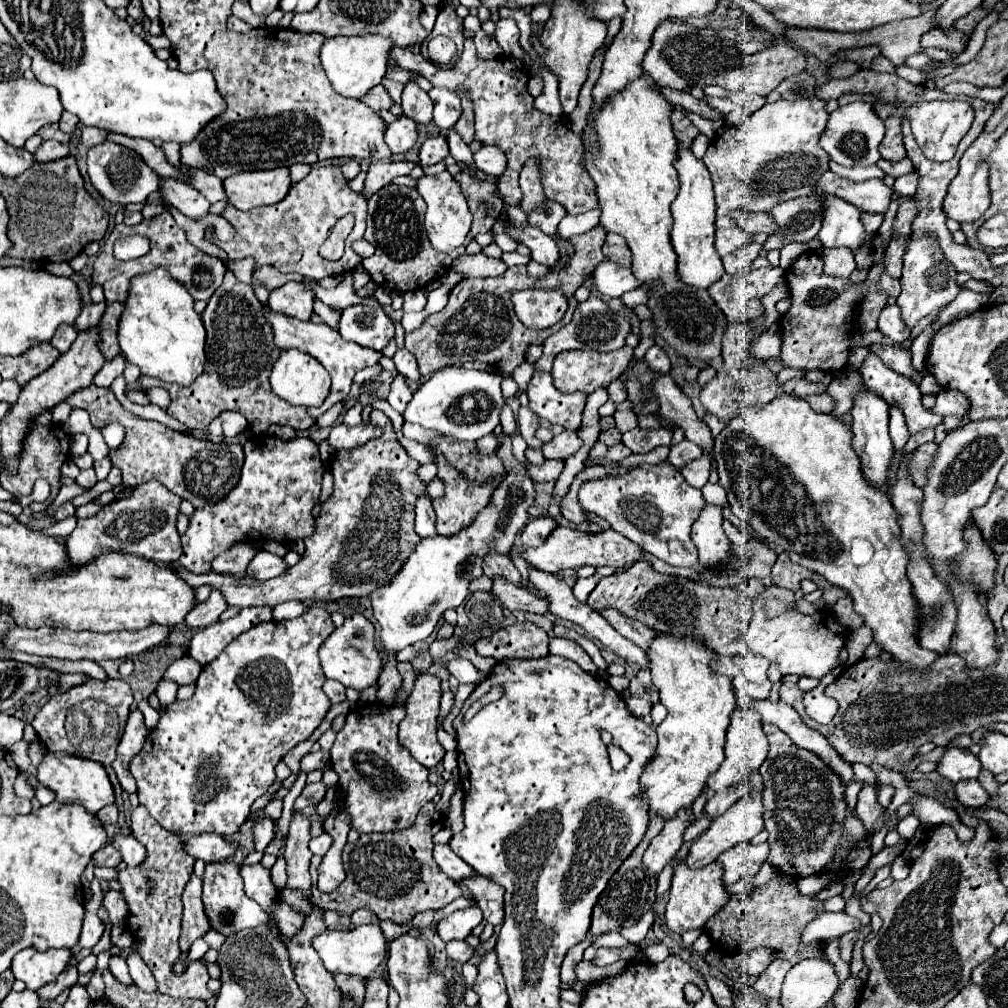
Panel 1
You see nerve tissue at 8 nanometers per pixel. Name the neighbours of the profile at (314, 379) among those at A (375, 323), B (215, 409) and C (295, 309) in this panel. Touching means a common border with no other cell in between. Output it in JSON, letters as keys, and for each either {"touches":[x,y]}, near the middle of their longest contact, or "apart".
{"A":"apart","B":{"touches":[274,392]},"C":"apart"}

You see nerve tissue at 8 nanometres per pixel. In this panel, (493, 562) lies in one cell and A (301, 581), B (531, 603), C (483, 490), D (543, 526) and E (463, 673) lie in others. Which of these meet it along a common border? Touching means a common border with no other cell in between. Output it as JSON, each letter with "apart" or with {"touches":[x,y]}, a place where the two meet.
{"A":"apart","B":{"touches":[507,579]},"C":"apart","D":"apart","E":"apart"}

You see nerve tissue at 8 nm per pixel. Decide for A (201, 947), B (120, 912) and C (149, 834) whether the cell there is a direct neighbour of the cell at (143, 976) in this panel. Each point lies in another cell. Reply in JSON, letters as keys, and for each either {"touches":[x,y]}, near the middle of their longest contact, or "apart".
{"A":"apart","B":"apart","C":{"touches":[147,966]}}

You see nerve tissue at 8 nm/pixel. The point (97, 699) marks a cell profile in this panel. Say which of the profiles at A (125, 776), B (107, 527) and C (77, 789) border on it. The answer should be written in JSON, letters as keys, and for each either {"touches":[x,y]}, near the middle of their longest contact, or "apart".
{"A":{"touches":[120,738]},"B":"apart","C":{"touches":[78,756]}}

